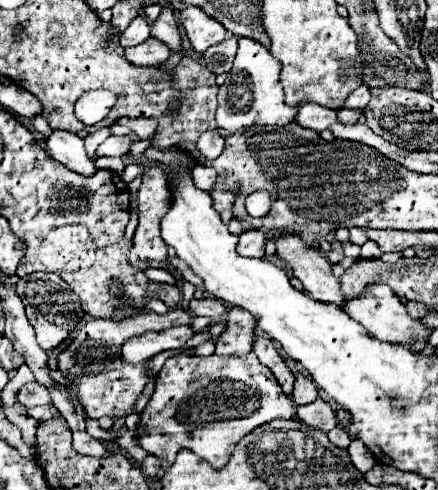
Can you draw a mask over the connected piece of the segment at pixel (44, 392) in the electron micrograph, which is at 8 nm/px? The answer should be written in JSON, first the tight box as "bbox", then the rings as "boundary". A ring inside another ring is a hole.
{"bbox":[18,382,52,408],"boundary":[[[30,382],[26,386],[20,388],[18,392],[18,402],[26,408],[34,408],[34,406],[52,406],[52,396],[50,390],[38,382]]]}

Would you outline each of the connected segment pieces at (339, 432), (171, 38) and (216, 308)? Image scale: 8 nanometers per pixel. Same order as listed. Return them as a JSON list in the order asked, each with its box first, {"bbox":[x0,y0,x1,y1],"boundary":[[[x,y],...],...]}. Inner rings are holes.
[{"bbox":[328,428,350,448],"boundary":[[[342,428],[330,430],[330,432],[328,432],[328,438],[330,438],[332,444],[336,444],[336,446],[340,446],[340,448],[348,448],[348,444],[350,444],[350,436],[348,436],[346,430],[342,430]]]},{"bbox":[152,6,180,52],"boundary":[[[162,6],[160,16],[156,18],[156,22],[152,24],[152,36],[166,42],[168,48],[172,52],[180,50],[180,32],[178,32],[178,22],[176,22],[176,14],[170,6]]]},{"bbox":[190,298,228,322],"boundary":[[[202,298],[202,300],[190,300],[190,310],[198,316],[208,316],[212,318],[214,322],[220,320],[226,312],[228,312],[228,306],[216,298]]]}]

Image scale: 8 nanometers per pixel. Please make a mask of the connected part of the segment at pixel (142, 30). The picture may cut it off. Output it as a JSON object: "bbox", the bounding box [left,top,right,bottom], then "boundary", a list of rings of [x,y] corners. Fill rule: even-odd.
{"bbox":[120,16,150,48],"boundary":[[[136,16],[136,18],[132,20],[132,26],[128,26],[128,28],[120,34],[120,44],[122,44],[124,48],[136,46],[136,44],[144,42],[148,36],[150,36],[150,26],[148,26],[146,18],[144,18],[144,16]]]}

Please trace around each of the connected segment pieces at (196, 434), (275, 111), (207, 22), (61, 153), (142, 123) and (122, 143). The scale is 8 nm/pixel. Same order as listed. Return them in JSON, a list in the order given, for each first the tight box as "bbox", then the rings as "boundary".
[{"bbox":[136,352,296,468],"boundary":[[[252,352],[242,358],[234,358],[234,356],[224,358],[218,354],[200,358],[200,356],[178,354],[168,358],[166,364],[162,366],[156,378],[156,390],[150,402],[146,404],[144,412],[140,414],[142,420],[138,424],[136,436],[146,452],[158,456],[160,462],[166,462],[168,466],[174,462],[178,450],[190,448],[192,452],[214,464],[214,468],[220,468],[228,462],[236,442],[242,436],[250,434],[250,430],[274,418],[292,418],[294,412],[296,412],[296,404],[292,404],[292,398],[288,398],[280,390],[280,386],[276,386],[276,378],[272,378],[272,372],[264,368],[264,364],[260,364],[260,360]]]},{"bbox":[216,38,296,132],"boundary":[[[238,38],[238,50],[230,78],[220,86],[218,92],[218,112],[216,122],[228,132],[236,132],[236,104],[248,104],[238,116],[238,126],[252,130],[252,126],[272,126],[272,124],[290,124],[294,122],[296,110],[284,104],[284,92],[278,82],[280,62],[270,54],[266,46],[250,38]]]},{"bbox":[180,6,226,52],"boundary":[[[188,6],[182,10],[180,24],[184,26],[186,36],[196,52],[204,52],[212,44],[218,44],[226,38],[226,28],[198,6]]]},{"bbox":[44,130,96,176],"boundary":[[[52,130],[52,134],[46,136],[44,140],[44,148],[54,160],[58,160],[60,164],[68,166],[74,172],[90,176],[96,170],[94,162],[84,152],[84,140],[72,132]]]},{"bbox":[122,118,156,140],"boundary":[[[122,118],[122,124],[136,132],[136,136],[140,136],[142,140],[148,140],[156,130],[156,120],[152,118]]]},{"bbox":[96,136,132,156],"boundary":[[[108,136],[96,150],[96,156],[126,156],[132,146],[130,136]]]}]

